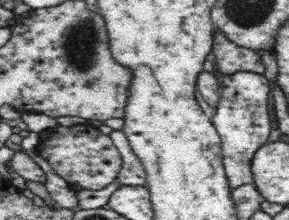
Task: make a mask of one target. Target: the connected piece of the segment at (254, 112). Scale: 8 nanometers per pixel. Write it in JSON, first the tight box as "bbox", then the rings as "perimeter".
{"bbox":[211,72,272,191],"perimeter":[[[237,72],[225,76],[220,82],[220,95],[211,121],[221,138],[222,160],[231,191],[253,182],[251,171],[253,153],[267,143],[267,137],[271,133],[271,117],[267,101],[269,91],[272,89],[271,81],[255,72]]]}

